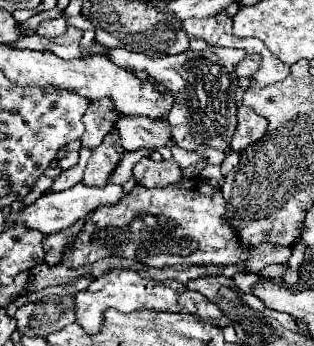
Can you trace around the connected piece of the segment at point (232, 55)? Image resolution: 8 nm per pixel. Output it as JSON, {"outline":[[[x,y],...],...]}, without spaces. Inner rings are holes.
{"outline":[[[219,49],[217,55],[219,55],[219,59],[225,59],[223,61],[223,67],[225,67],[223,73],[235,75],[235,65],[245,57],[245,51],[243,49]]]}

